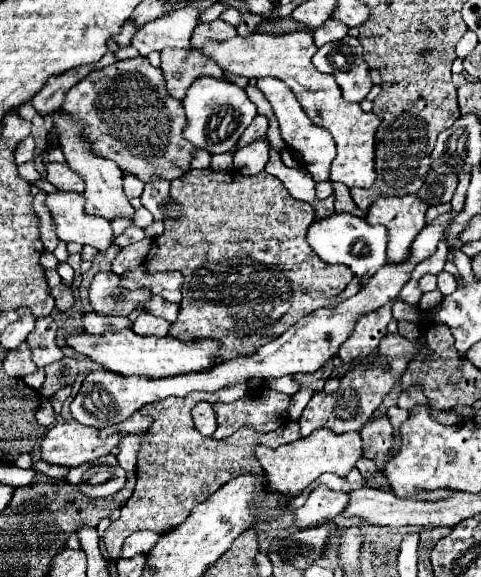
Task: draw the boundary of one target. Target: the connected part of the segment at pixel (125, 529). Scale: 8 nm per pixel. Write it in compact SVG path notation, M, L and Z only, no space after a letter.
M240 383L236 387L220 389L220 393L190 393L188 397L170 397L166 401L154 403L144 407L140 413L150 415L154 421L146 435L140 441L138 449L138 465L136 465L136 489L130 501L122 507L122 515L118 521L110 523L110 527L104 531L104 549L110 559L118 561L122 555L122 543L124 539L134 533L134 531L154 531L154 533L170 533L176 529L180 523L186 521L188 513L192 509L206 501L208 495L216 493L218 487L224 483L240 477L240 475L254 475L262 477L260 463L256 457L252 457L252 449L256 445L266 445L266 447L280 447L286 443L292 443L300 439L300 427L296 421L286 423L284 427L270 431L270 433L260 433L249 427L242 427L234 435L230 435L224 441L218 441L214 437L204 437L196 427L192 425L192 415L190 411L194 409L196 403L200 401L236 401L244 397L248 385Z

